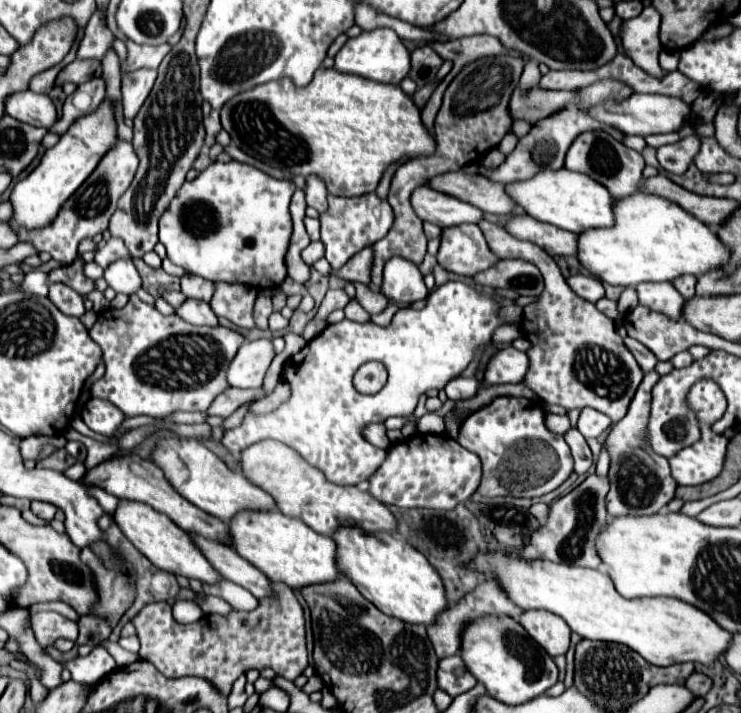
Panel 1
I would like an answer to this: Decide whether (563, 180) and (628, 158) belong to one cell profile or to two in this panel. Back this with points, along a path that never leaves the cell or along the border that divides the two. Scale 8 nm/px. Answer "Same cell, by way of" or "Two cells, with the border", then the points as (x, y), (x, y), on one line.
Two cells, with the border (565, 166), (570, 171), (584, 173), (584, 175), (588, 175), (594, 181), (598, 181), (615, 198)

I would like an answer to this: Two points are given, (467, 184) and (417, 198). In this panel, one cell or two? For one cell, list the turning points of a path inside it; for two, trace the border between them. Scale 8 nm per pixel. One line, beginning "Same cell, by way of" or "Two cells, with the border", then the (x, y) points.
Two cells, with the border (426, 185), (436, 191), (460, 198), (460, 201), (471, 203), (483, 212)

